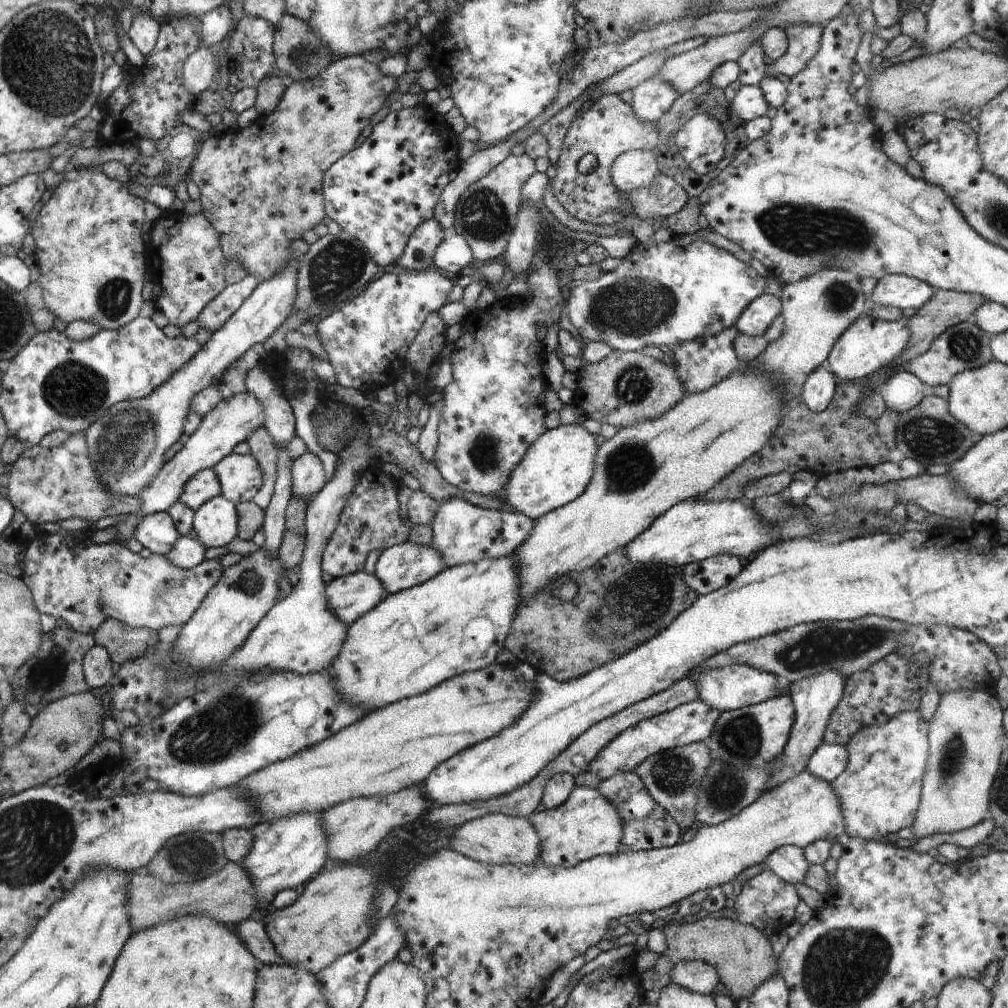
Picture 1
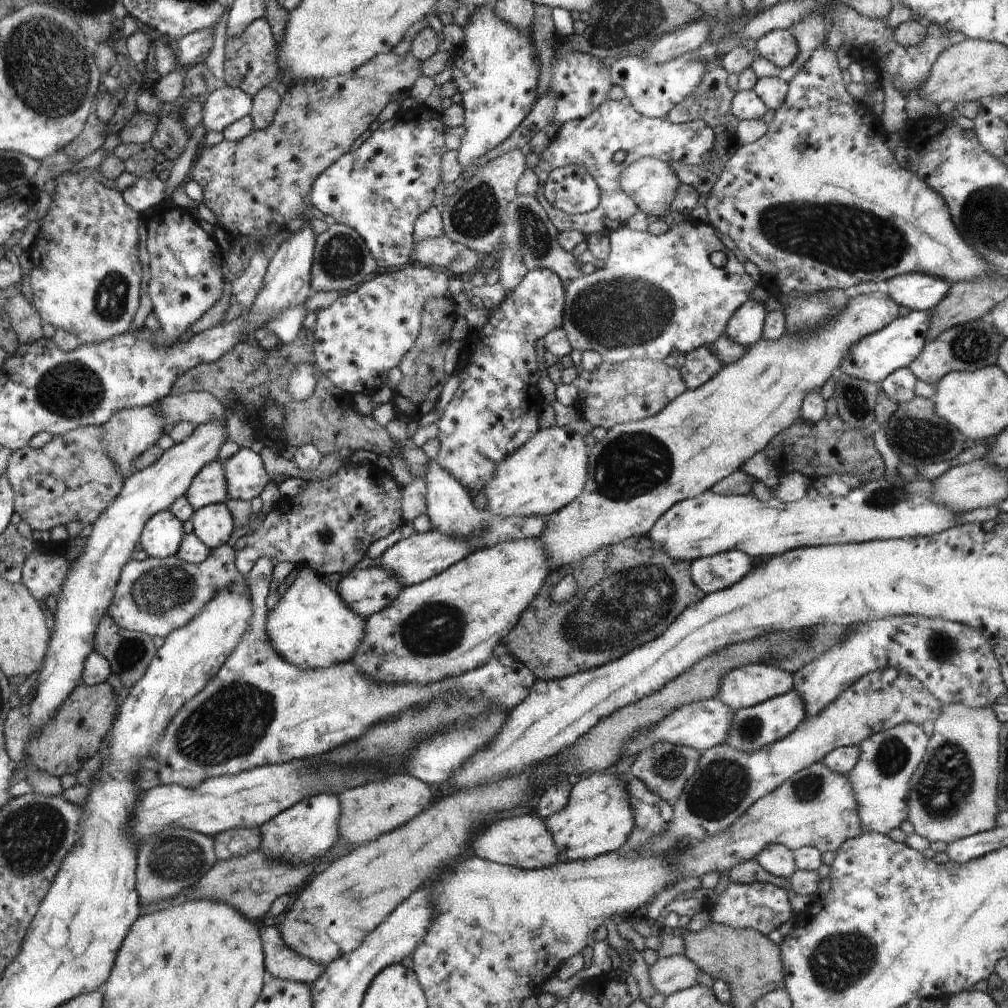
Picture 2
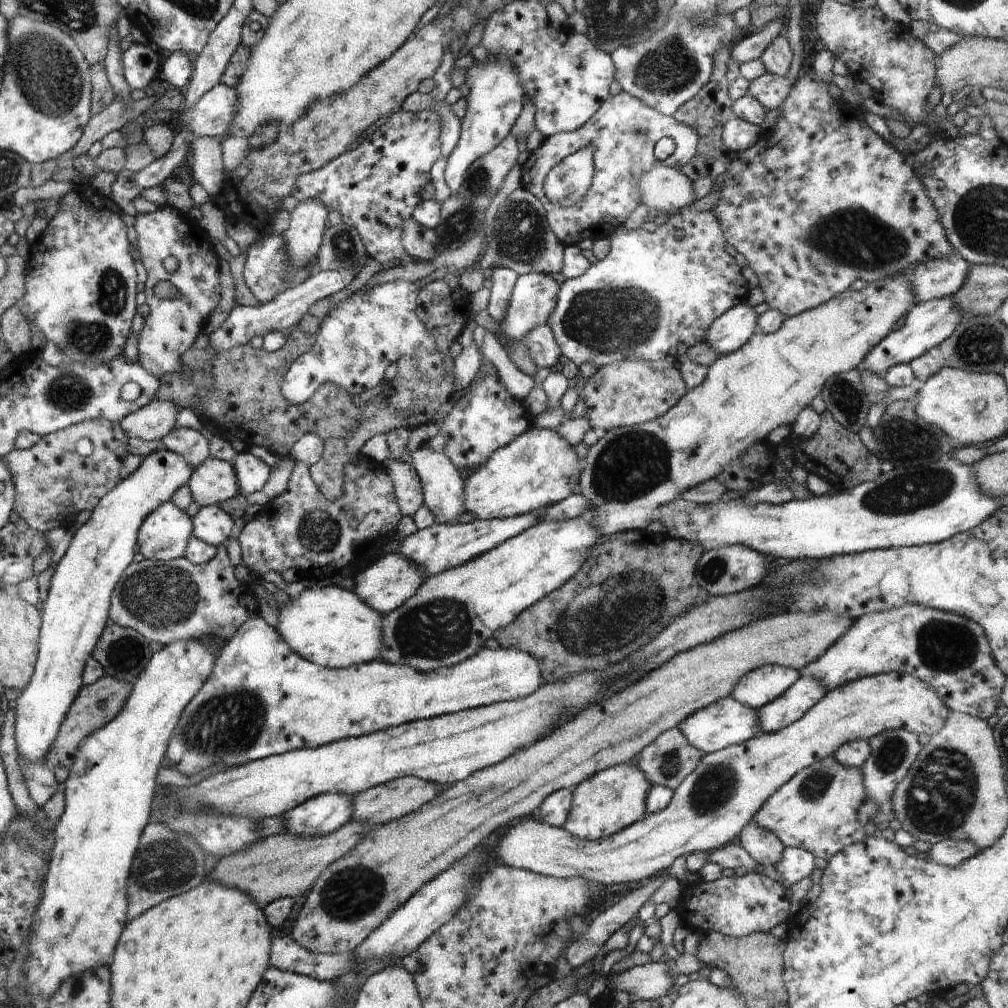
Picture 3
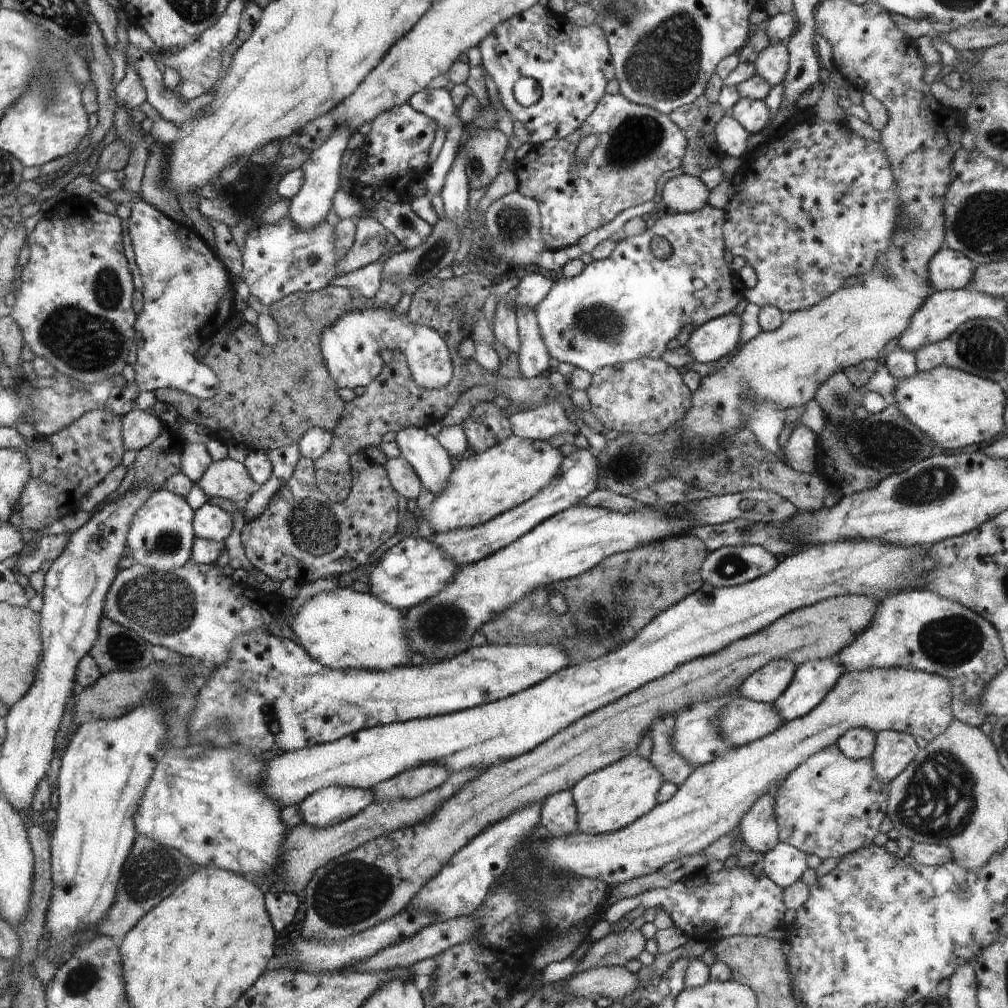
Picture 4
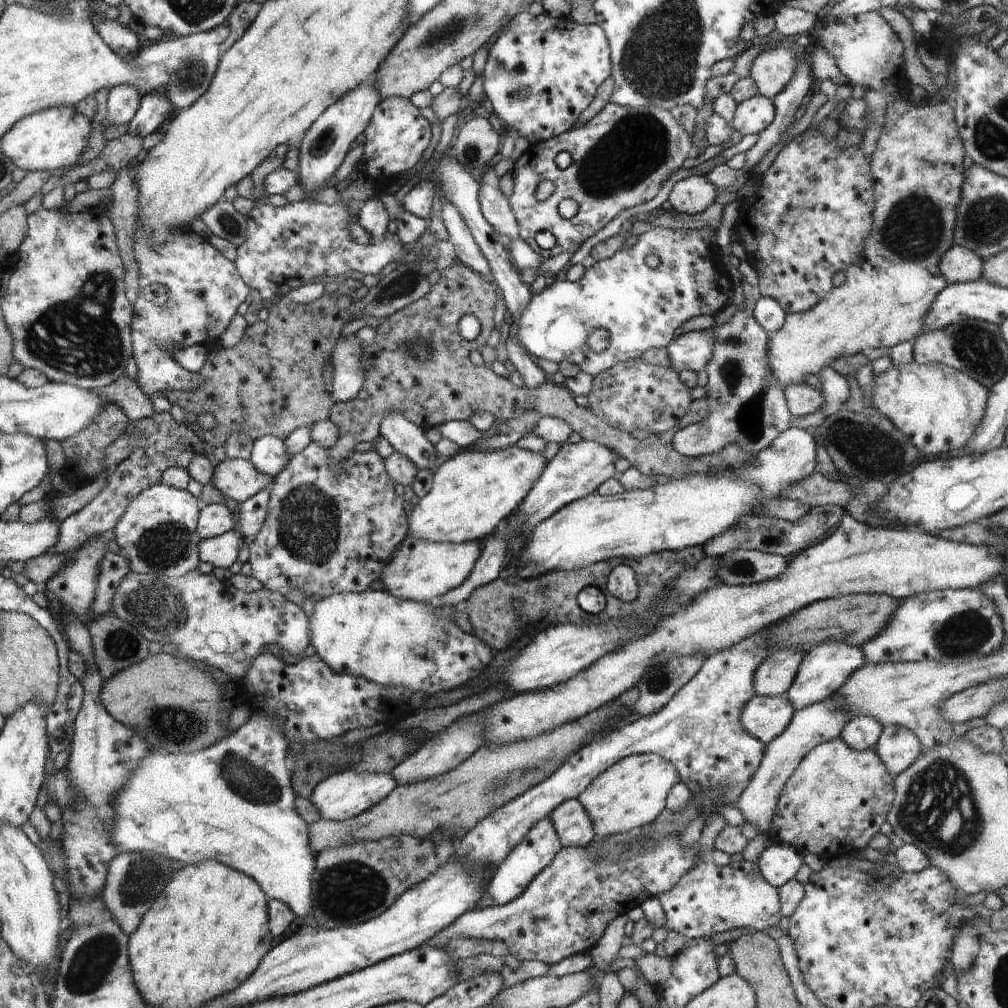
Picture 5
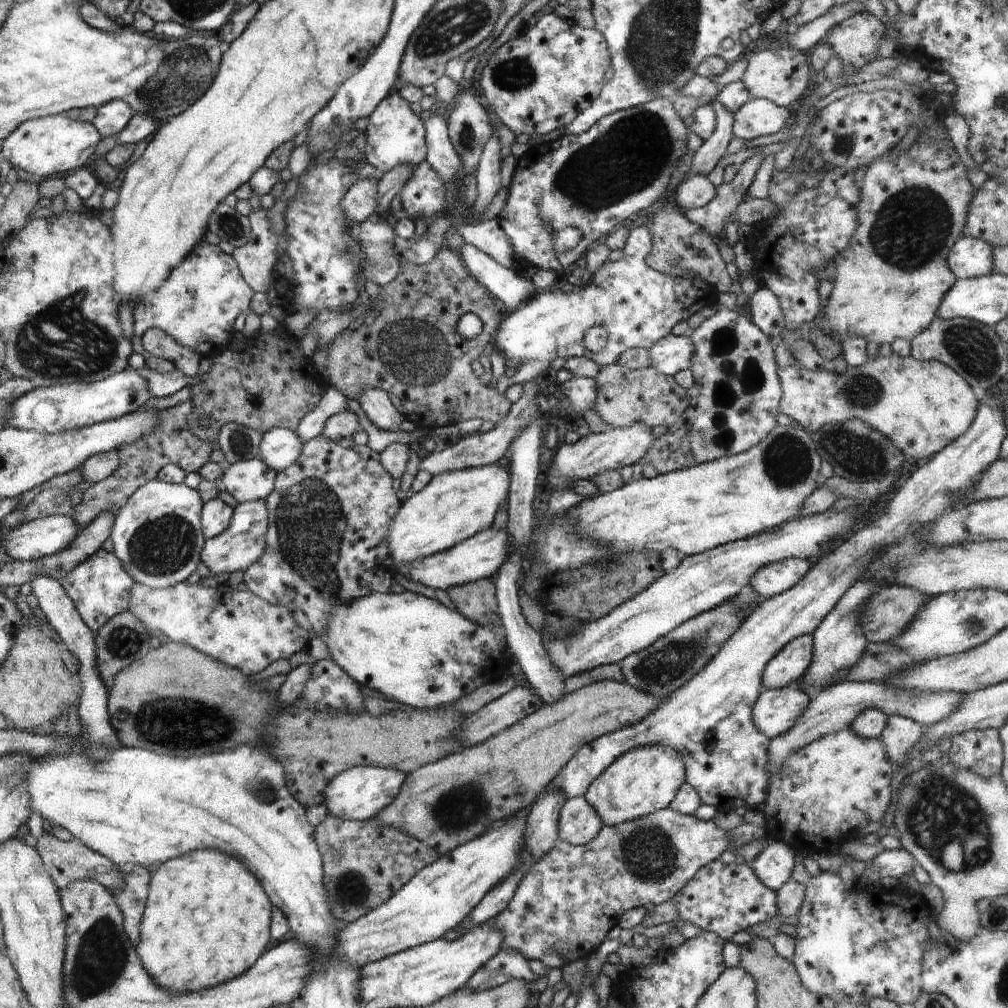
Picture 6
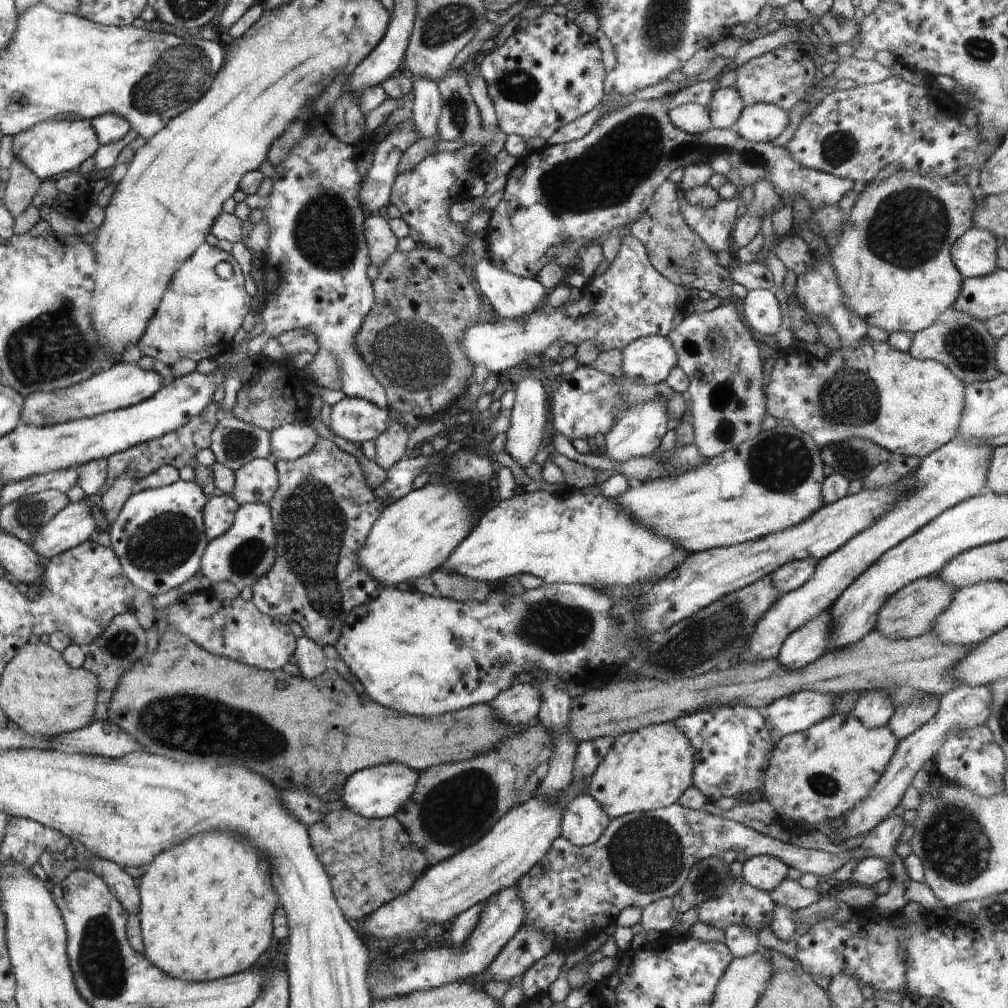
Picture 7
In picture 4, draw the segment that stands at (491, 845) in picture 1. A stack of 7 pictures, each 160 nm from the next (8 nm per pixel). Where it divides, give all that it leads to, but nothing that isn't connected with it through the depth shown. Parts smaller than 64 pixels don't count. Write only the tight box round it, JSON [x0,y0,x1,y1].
[531,667,953,885]

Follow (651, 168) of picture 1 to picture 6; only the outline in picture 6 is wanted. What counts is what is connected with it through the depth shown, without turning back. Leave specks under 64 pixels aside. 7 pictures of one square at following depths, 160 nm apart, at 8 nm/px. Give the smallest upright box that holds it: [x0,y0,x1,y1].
[672,175,716,212]

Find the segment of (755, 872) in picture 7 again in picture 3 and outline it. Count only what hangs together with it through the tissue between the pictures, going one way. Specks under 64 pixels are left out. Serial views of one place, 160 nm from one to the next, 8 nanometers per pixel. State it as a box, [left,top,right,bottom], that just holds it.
[774,847,816,887]

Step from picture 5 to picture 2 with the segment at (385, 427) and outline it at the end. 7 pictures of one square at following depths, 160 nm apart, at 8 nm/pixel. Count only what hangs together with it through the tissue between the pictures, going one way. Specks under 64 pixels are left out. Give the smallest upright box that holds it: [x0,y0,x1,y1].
[424,460,549,549]

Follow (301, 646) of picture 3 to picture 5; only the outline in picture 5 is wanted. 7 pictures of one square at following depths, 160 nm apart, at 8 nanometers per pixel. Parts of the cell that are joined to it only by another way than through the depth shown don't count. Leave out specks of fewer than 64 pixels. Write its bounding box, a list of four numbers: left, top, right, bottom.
[309,588,495,695]

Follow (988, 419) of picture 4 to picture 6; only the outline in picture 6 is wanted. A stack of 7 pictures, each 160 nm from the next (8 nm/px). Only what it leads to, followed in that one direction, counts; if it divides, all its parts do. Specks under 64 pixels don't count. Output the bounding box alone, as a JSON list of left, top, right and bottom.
[779,353,979,458]

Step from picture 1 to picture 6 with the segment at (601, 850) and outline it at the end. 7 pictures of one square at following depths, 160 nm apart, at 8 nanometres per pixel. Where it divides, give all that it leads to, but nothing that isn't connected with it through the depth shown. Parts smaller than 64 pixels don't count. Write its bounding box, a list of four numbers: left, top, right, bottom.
[584,745,684,826]

